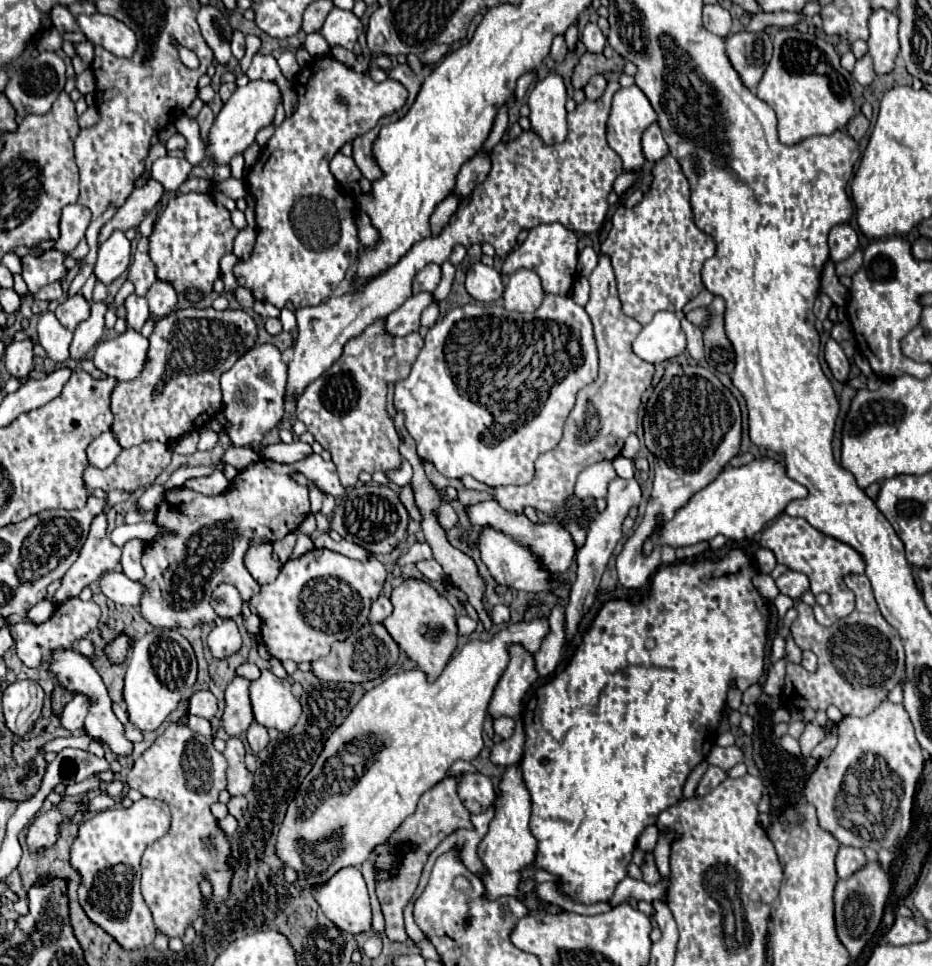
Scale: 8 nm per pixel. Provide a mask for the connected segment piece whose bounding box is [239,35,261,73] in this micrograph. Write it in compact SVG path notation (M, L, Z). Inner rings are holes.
M248 35L245 38L245 55L243 59L239 61L241 63L241 71L245 73L251 65L253 57L261 48L261 42L257 36Z

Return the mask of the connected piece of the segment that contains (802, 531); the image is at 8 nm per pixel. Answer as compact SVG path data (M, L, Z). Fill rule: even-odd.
M779 515L779 519L763 531L761 545L771 549L777 555L779 563L785 563L793 571L805 573L811 581L811 591L815 595L829 593L831 597L829 605L815 607L815 619L821 625L831 625L841 617L847 617L855 609L854 593L851 590L844 590L841 583L843 575L847 573L865 573L865 559L853 547L813 529L805 519L793 519L789 515Z

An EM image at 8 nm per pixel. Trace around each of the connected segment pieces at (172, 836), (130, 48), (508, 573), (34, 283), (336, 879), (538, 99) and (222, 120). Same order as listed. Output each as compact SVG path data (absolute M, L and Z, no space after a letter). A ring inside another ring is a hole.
M171 723L163 735L135 761L127 775L127 785L145 797L161 799L171 809L171 827L165 837L147 847L141 859L141 893L153 913L157 931L169 937L183 937L185 927L193 923L203 907L199 879L207 875L213 885L213 905L207 917L215 911L215 903L227 897L231 869L227 865L229 839L217 827L209 805L217 801L225 789L227 761L213 747L213 741L193 733L189 727Z
M79 15L79 31L93 43L117 57L131 57L135 51L135 33L109 15Z
M483 527L479 539L477 539L477 549L479 555L483 559L483 563L487 565L489 573L493 575L493 579L499 585L507 585L511 589L523 589L529 593L541 593L545 589L555 589L555 593L559 595L559 603L567 603L567 589L559 589L559 581L553 581L547 571L541 569L541 563L535 559L535 555L531 555L531 551L527 551L525 547L519 547L511 537L503 535L501 531L495 531L493 527Z
M57 249L45 251L41 257L25 255L21 257L21 277L27 283L29 293L37 293L41 287L51 283L65 283L67 267L65 267L65 255Z
M345 867L341 871L337 871L327 883L323 883L323 887L315 887L315 891L311 891L313 897L317 899L317 903L321 905L323 913L345 933L351 935L359 935L359 933L369 933L371 931L371 907L369 907L369 895L367 895L367 887L363 881L363 875L359 869L355 867Z
M547 75L529 93L527 105L531 109L531 129L543 139L545 145L563 143L567 135L565 121L567 89L559 75Z
M249 81L245 87L237 87L237 91L231 95L231 99L219 111L219 115L211 127L207 153L211 153L215 157L217 165L229 163L235 153L243 153L255 141L257 131L271 125L277 105L281 101L283 101L283 95L275 81Z

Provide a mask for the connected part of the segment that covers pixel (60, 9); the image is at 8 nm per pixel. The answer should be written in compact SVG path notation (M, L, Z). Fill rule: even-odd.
M55 5L49 13L51 23L57 31L75 31L75 17L67 11L67 7L63 5Z

